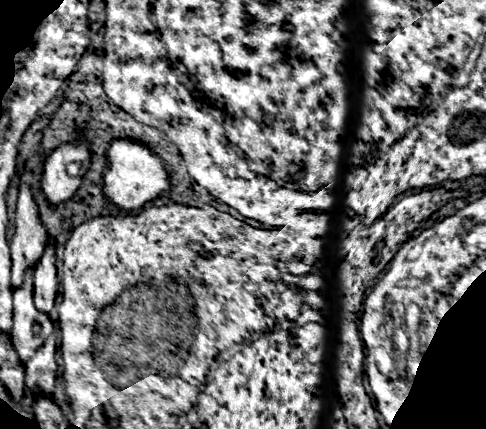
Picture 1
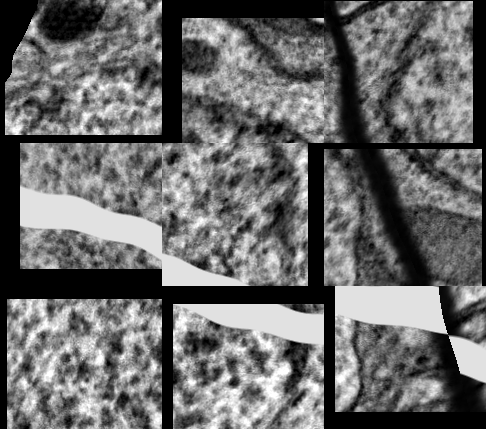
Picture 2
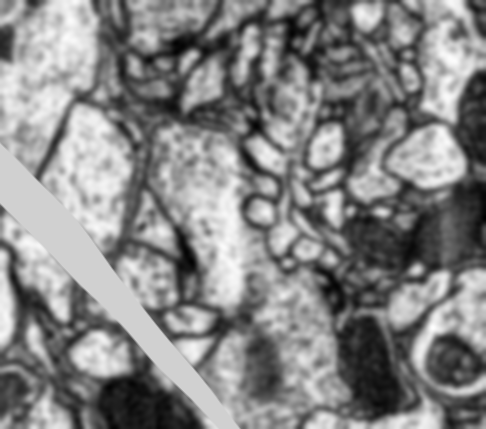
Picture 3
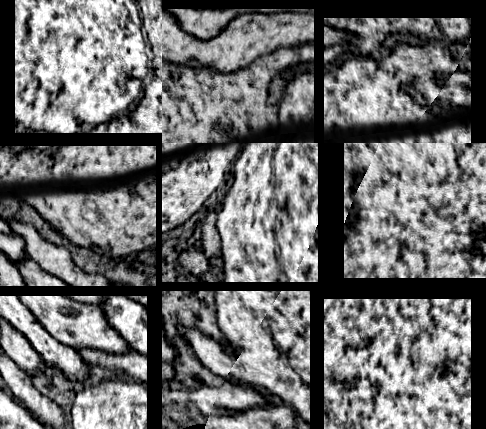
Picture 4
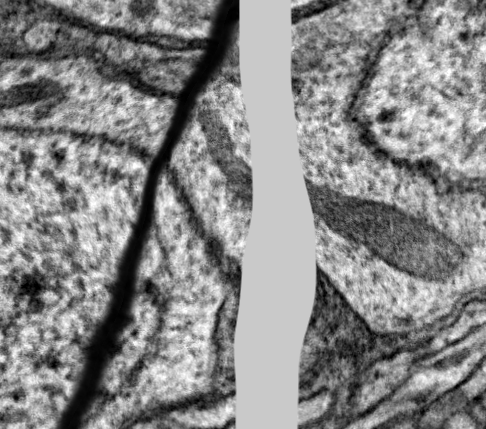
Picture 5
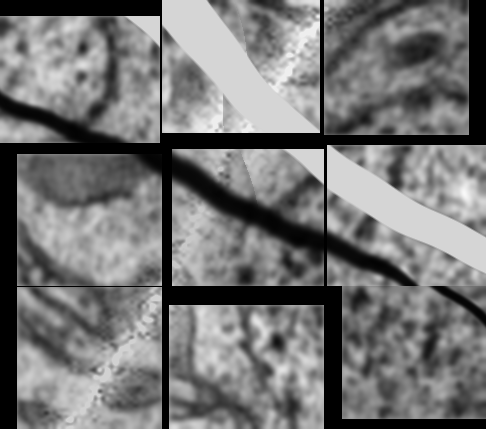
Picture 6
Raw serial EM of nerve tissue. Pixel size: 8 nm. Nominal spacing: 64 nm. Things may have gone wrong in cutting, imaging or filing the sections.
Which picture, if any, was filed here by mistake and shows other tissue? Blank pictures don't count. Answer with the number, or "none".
3

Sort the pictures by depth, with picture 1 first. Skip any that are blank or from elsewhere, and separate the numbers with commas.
1, 2, 6, 5, 4

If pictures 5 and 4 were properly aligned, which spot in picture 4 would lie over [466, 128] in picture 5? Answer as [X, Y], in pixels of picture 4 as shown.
[58, 83]

